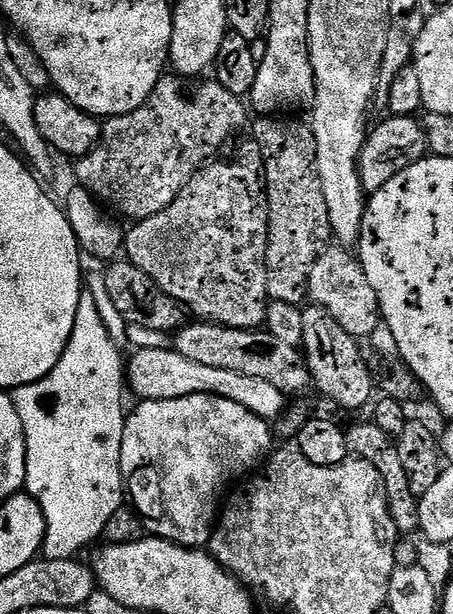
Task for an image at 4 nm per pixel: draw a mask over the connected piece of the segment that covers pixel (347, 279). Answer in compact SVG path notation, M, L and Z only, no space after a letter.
M335 246L329 247L320 255L318 262L314 262L308 275L306 296L309 301L316 303L313 305L333 324L343 330L345 337L357 336L367 341L382 323L380 303L374 294L374 286L370 286L359 259L353 253L351 256Z

